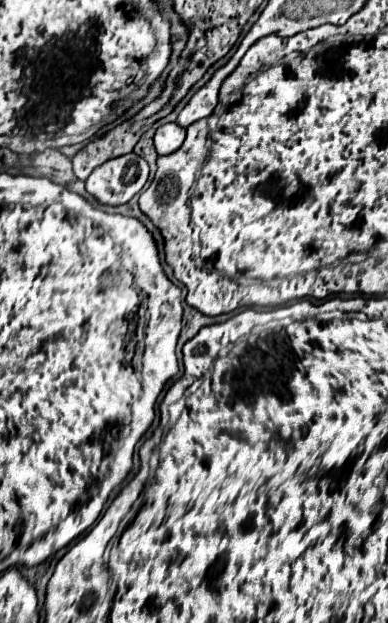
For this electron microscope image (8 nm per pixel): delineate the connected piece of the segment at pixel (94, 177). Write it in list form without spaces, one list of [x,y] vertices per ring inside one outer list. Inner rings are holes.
[[[126,153],[98,165],[86,179],[86,189],[100,203],[128,203],[148,181],[148,163],[136,153]]]

